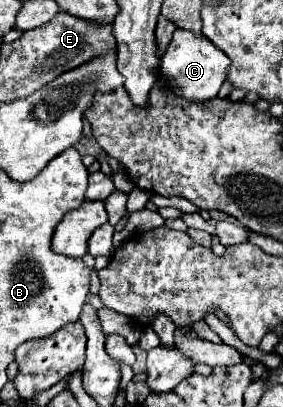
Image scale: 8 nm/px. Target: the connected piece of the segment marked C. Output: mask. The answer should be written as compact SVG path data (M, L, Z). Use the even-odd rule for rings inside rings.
M186 29L174 31L174 37L166 49L166 55L160 61L160 71L168 83L168 93L182 95L186 99L196 99L196 101L212 99L218 95L218 91L226 79L228 67L230 67L230 59L226 55L222 55L222 51L218 47L214 47L214 43L210 43L206 37L194 35L192 31L186 31Z

